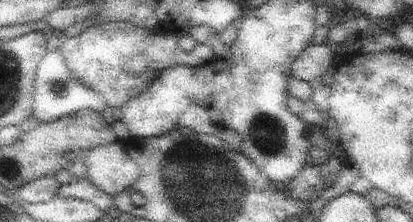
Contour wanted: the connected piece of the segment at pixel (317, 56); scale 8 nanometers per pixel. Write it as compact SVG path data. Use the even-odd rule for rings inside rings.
M310 44L297 59L295 59L291 73L292 77L305 81L306 83L317 84L327 73L329 67L337 64L333 48L322 45Z

